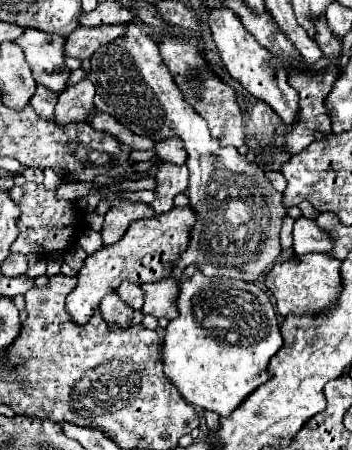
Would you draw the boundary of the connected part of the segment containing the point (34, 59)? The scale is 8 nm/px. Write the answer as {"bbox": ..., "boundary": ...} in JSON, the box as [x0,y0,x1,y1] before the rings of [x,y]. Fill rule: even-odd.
{"bbox":[17,27,71,93],"boundary":[[[29,27],[23,31],[21,37],[17,37],[17,45],[25,53],[25,61],[33,71],[35,83],[55,93],[63,91],[65,81],[71,73],[65,65],[63,43],[65,37],[51,35],[39,29],[29,29]]]}

